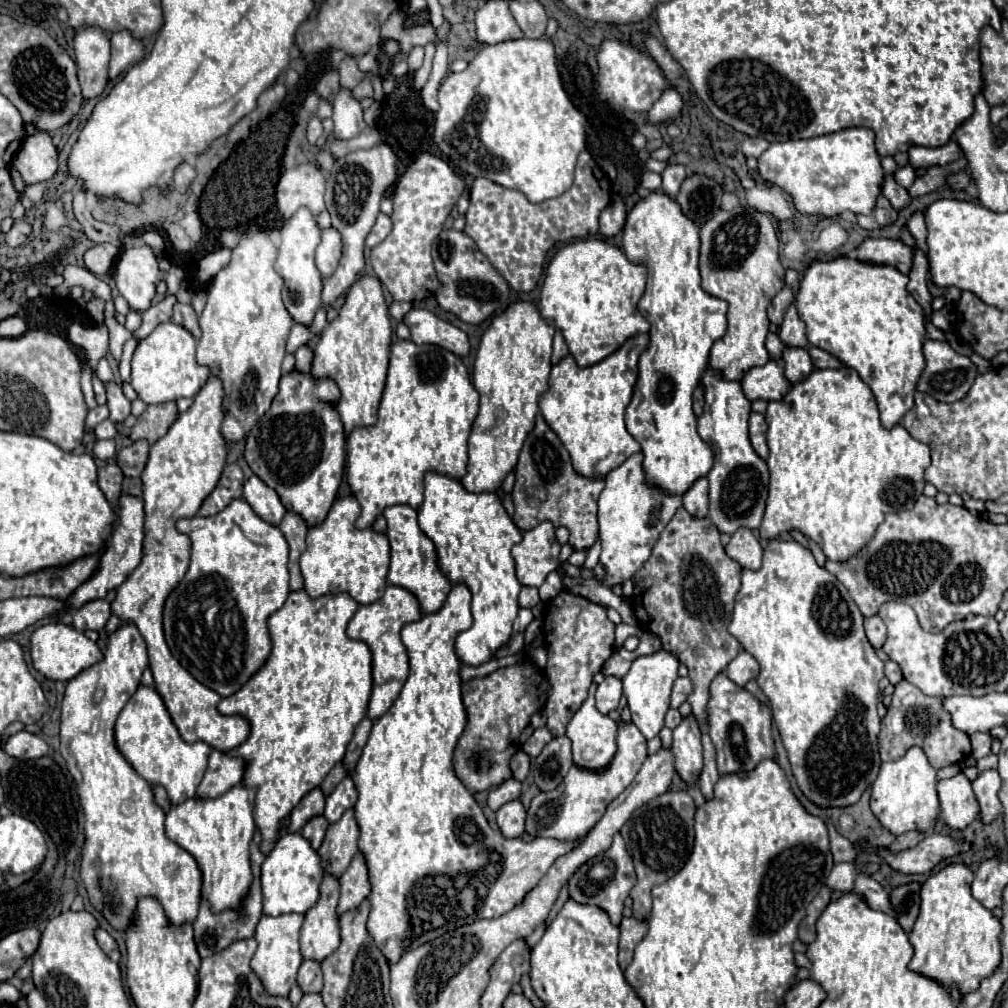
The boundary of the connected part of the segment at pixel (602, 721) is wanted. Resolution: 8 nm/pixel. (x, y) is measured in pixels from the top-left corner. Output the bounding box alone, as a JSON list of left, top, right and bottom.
[565,695,617,771]

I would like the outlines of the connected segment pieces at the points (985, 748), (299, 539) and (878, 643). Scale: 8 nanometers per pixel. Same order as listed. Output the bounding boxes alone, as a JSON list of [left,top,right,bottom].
[[971,733,991,761],[279,513,307,591],[865,615,887,649]]

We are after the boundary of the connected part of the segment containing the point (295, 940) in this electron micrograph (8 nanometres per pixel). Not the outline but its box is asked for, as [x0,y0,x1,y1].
[251,913,303,997]

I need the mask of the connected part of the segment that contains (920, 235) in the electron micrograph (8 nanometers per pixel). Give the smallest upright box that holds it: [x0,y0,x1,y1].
[907,211,927,253]

